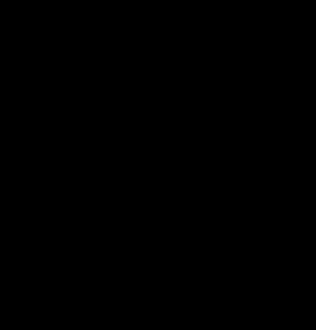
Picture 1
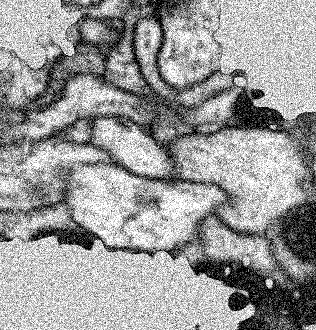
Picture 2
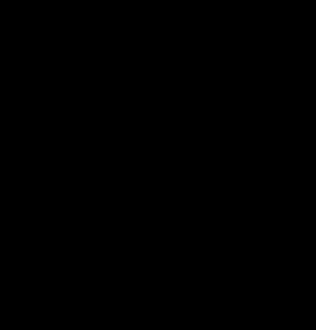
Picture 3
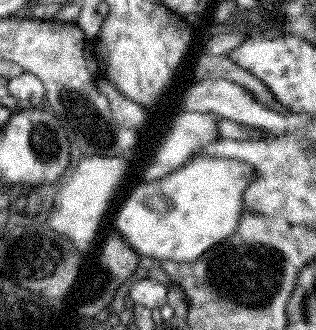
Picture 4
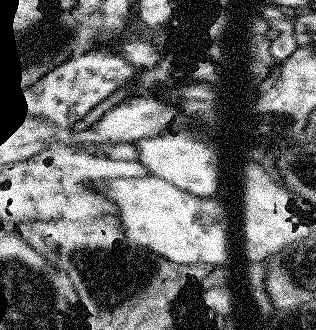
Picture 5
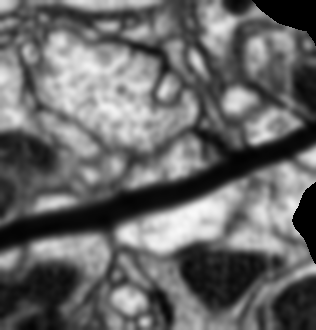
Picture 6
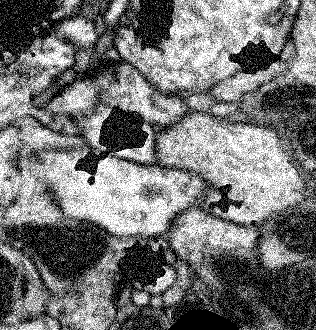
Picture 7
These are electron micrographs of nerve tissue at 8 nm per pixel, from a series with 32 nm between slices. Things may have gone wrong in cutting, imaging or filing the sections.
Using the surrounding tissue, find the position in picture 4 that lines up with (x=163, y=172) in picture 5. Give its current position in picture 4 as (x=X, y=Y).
(x=199, y=146)

